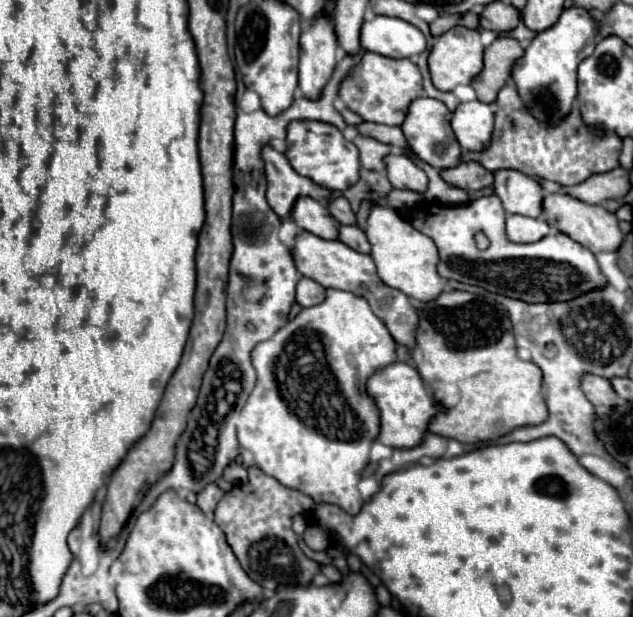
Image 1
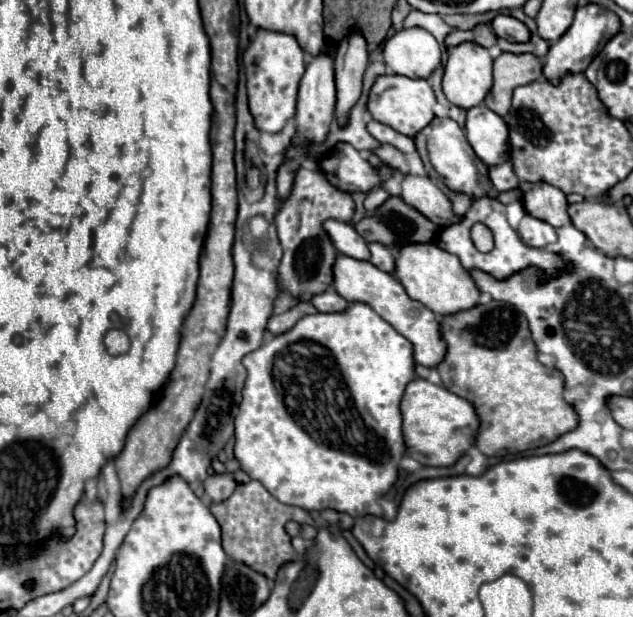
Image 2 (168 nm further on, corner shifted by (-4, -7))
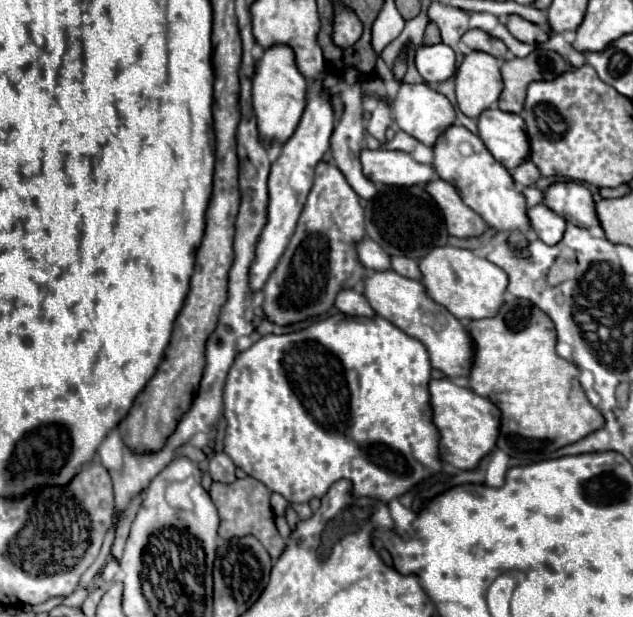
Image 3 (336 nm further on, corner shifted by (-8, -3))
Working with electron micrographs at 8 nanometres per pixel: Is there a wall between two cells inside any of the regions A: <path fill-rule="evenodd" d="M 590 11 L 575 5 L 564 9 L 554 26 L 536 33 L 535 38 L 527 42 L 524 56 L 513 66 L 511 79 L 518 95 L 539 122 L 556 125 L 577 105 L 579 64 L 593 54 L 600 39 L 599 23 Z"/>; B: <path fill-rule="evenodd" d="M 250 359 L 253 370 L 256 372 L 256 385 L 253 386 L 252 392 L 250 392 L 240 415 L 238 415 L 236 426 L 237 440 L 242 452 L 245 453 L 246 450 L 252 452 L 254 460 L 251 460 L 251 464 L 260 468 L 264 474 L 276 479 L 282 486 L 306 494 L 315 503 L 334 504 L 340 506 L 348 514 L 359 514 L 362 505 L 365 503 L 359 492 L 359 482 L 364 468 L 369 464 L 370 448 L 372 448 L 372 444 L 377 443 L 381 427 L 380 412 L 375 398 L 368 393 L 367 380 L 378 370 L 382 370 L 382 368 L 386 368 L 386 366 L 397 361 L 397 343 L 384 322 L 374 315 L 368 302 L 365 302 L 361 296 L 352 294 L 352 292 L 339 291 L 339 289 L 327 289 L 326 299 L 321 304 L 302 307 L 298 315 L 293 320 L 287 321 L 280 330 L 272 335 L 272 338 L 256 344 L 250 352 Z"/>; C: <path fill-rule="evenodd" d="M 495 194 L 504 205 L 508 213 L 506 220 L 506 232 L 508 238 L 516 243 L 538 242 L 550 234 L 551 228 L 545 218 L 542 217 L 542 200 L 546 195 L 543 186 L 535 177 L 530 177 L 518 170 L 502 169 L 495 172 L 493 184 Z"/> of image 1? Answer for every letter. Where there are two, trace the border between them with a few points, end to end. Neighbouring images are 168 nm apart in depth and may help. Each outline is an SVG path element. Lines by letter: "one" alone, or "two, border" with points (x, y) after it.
A: one
B: one
C: two, border (508, 214), (521, 213), (531, 217), (541, 217)

